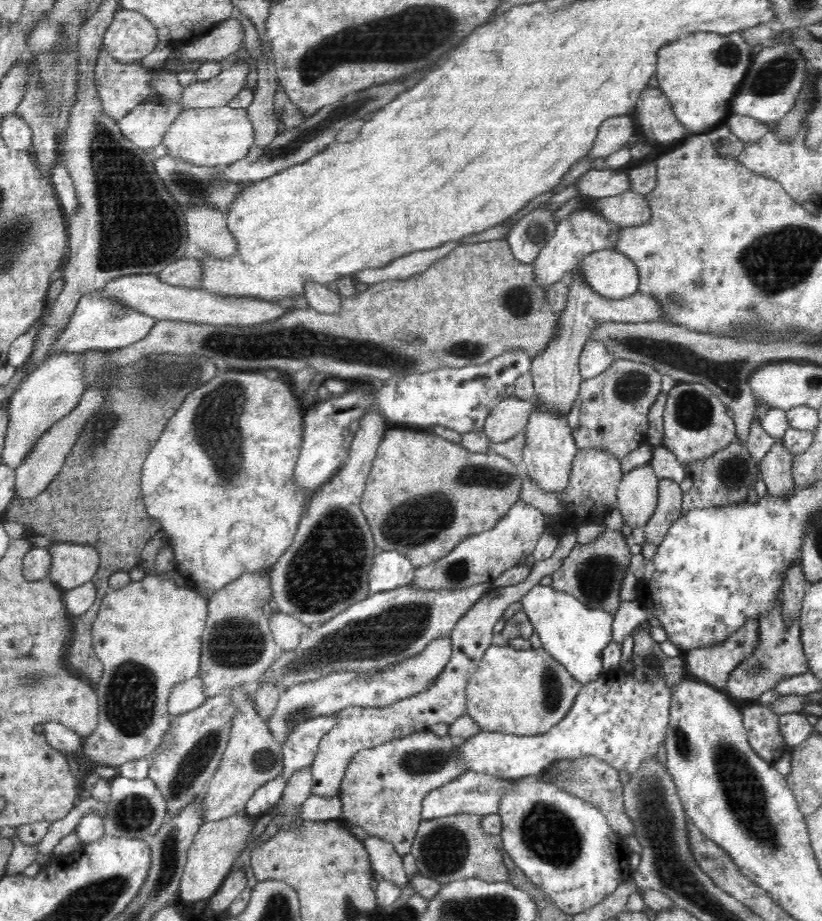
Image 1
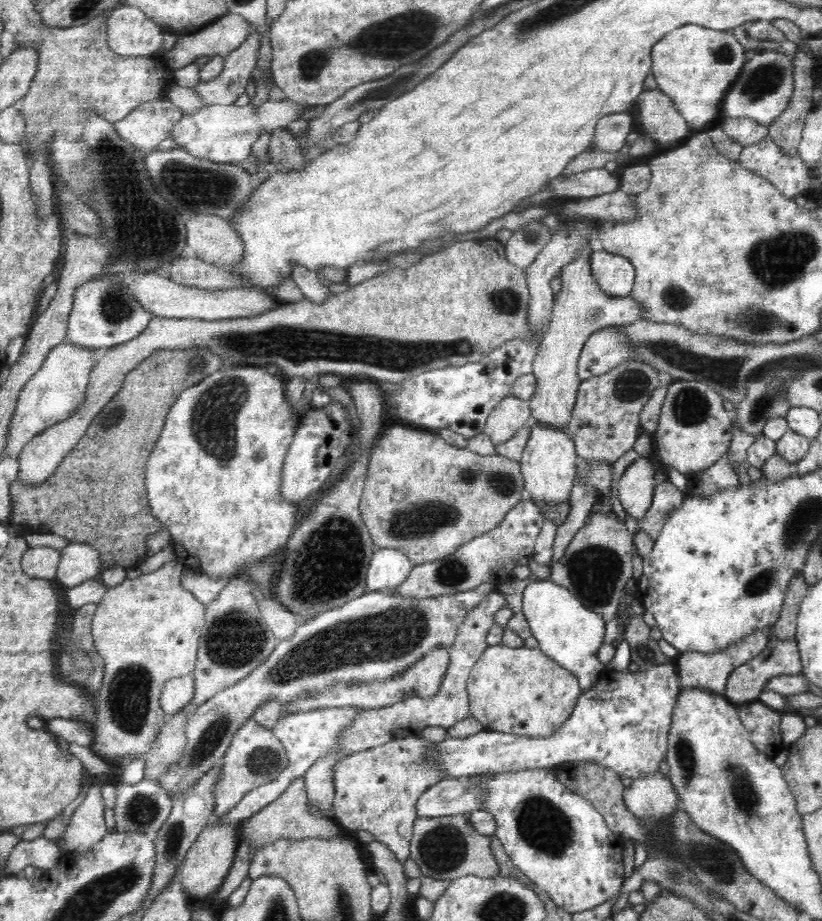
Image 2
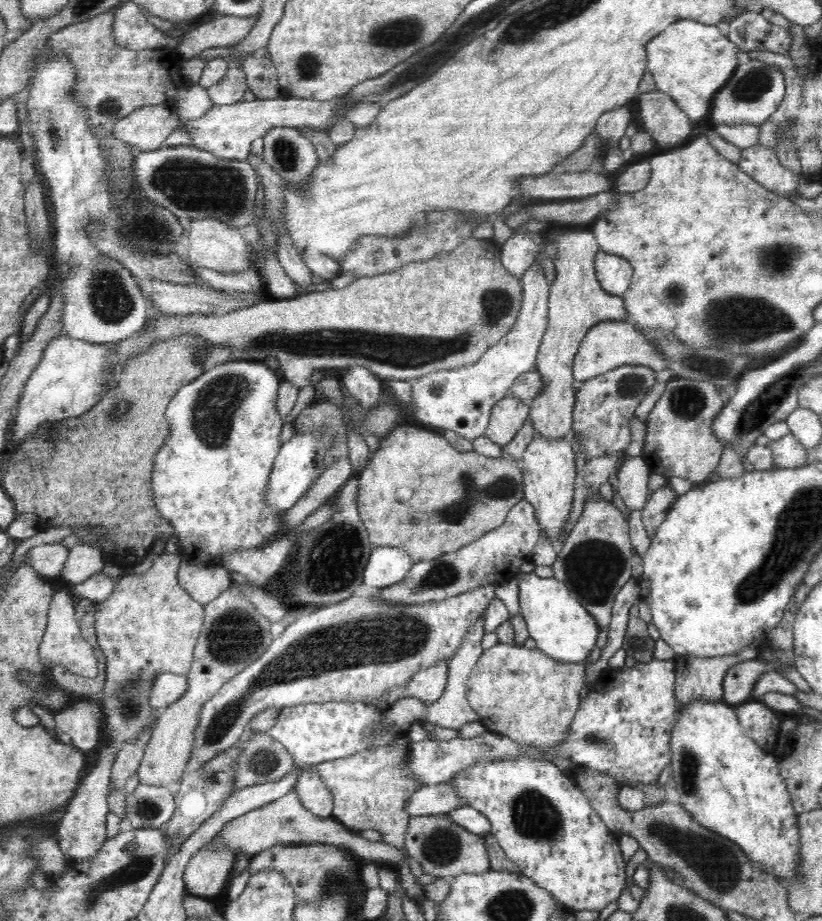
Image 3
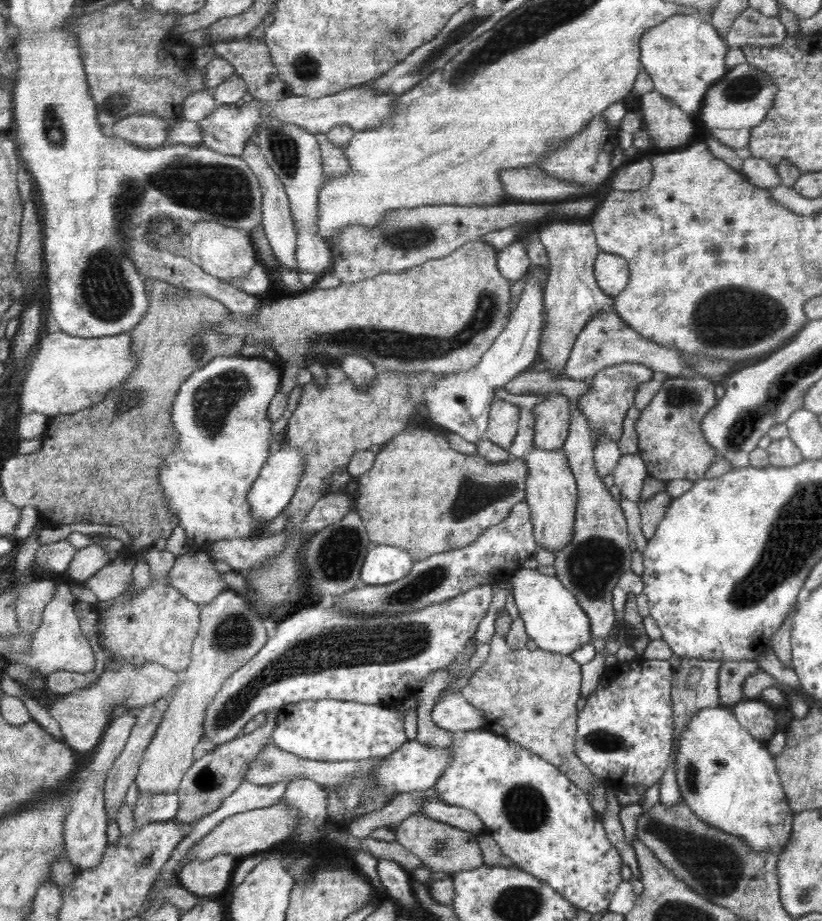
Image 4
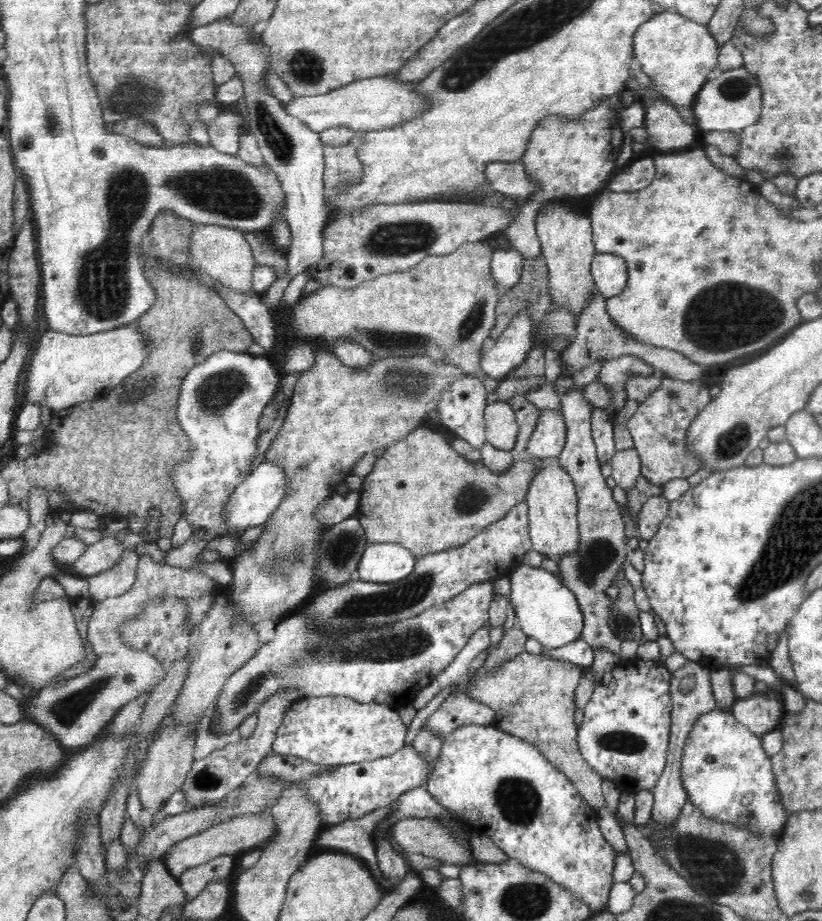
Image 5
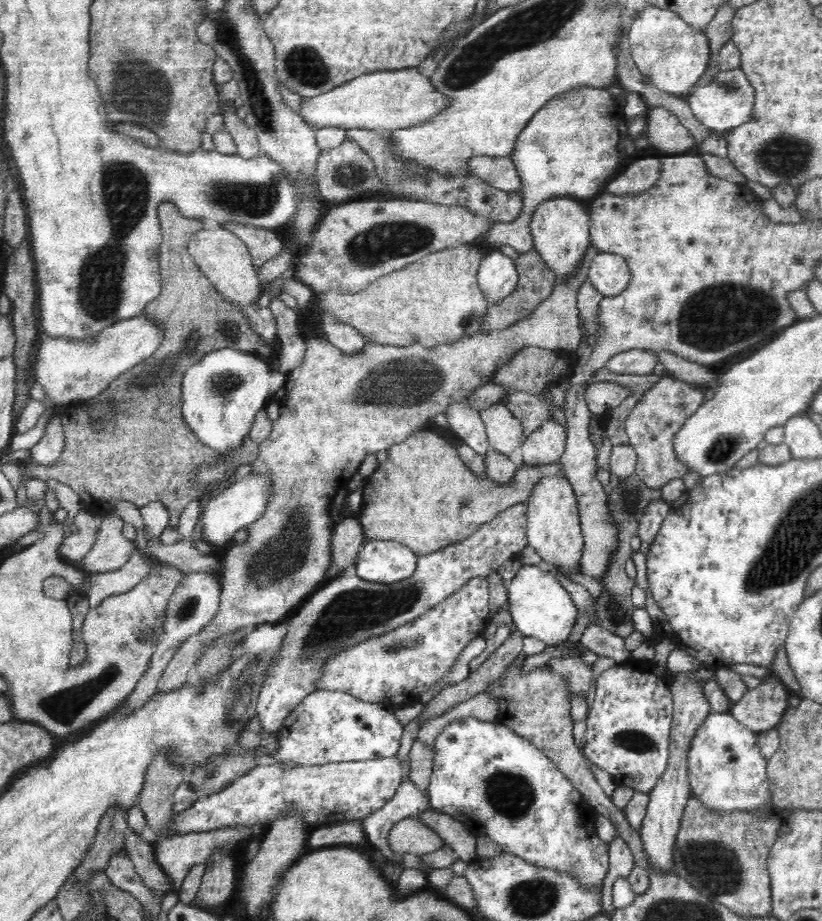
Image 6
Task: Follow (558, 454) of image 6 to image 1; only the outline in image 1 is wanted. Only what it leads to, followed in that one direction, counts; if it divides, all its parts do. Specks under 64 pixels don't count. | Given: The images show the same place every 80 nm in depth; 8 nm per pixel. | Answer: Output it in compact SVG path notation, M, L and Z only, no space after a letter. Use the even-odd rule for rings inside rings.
M573 272L573 279L570 278L566 306L559 312L560 336L556 336L550 346L542 352L542 356L534 358L531 362L530 373L533 378L535 396L532 404L544 403L552 411L562 411L564 415L572 408L573 402L579 393L579 386L583 378L579 372L579 358L581 350L587 342L589 332L594 325L600 322L656 322L664 321L672 324L666 315L666 309L660 299L654 295L634 293L631 297L618 301L605 300L604 297L597 296L592 289L587 288L577 274Z

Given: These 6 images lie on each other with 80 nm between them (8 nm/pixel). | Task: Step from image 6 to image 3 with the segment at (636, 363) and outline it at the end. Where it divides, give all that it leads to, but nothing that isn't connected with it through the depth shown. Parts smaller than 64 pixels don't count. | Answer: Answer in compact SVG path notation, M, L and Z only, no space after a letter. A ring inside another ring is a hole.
M628 363L580 383L576 392L571 432L582 457L590 460L596 456L612 456L616 452L623 452L630 442L630 418L654 382L656 378L651 367Z

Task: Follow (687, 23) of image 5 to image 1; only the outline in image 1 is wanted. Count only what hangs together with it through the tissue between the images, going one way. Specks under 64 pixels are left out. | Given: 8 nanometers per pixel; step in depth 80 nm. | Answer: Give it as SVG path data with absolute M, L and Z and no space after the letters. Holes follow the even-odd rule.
M739 32L720 36L718 34L707 33L693 35L683 35L679 40L668 45L659 51L656 67L656 78L659 89L668 97L681 128L690 132L706 132L722 126L722 120L728 116L728 106L732 104L742 82L744 82L748 69L751 66L751 46L744 40Z

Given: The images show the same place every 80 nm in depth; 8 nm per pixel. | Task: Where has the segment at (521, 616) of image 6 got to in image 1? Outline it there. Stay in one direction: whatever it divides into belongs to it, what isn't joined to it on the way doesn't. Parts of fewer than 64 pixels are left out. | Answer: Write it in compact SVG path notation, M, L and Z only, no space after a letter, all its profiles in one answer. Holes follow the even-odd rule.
M551 585L534 586L520 602L542 642L542 648L561 662L580 684L592 682L601 675L604 671L602 650L612 641L612 611L586 606L570 594L555 590Z

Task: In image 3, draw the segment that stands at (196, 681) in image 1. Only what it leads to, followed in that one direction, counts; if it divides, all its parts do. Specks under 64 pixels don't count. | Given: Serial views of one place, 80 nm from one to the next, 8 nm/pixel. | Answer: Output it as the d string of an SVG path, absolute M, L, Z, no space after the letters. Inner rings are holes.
M158 674L158 678L152 686L150 705L162 714L168 705L176 704L186 694L188 685L187 675Z

